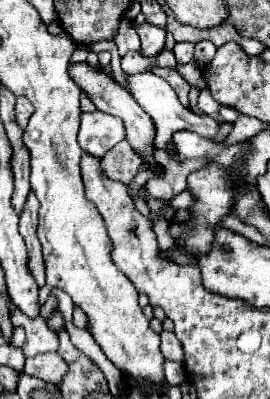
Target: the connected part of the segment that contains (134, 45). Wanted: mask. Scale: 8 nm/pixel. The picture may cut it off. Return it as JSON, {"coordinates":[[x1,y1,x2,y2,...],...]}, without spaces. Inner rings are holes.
{"coordinates":[[124,19,120,23,120,29,118,29,118,35,114,37,116,45,118,45,118,51,120,55,126,55,128,51,138,51,140,49,140,39,138,39,138,33,130,27,130,23]]}

